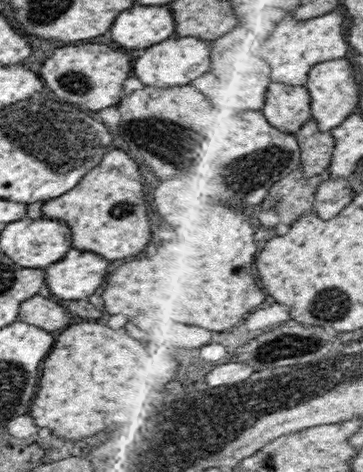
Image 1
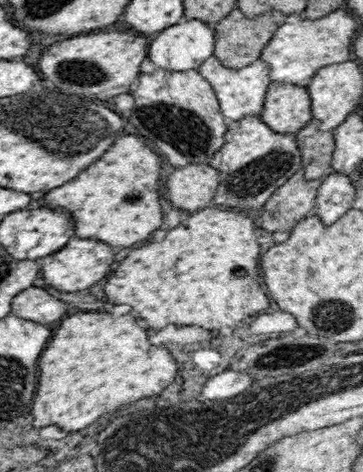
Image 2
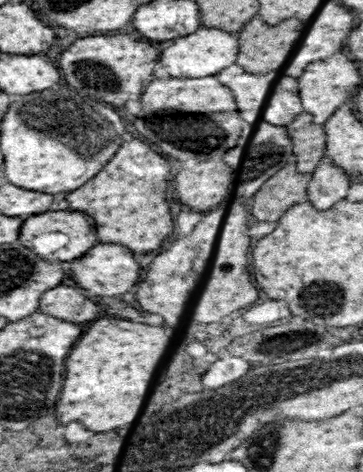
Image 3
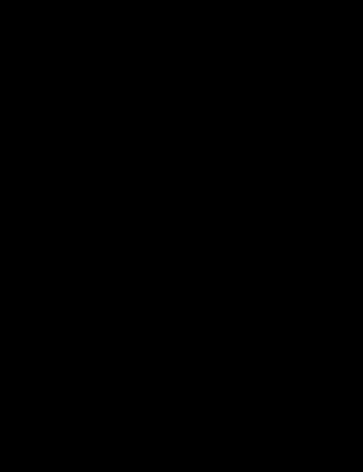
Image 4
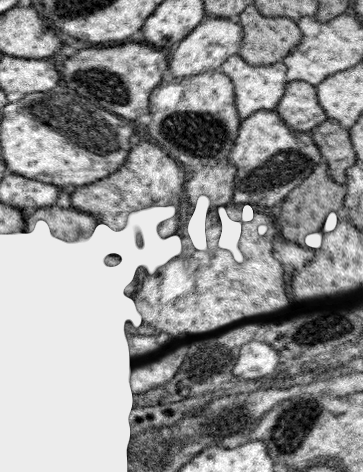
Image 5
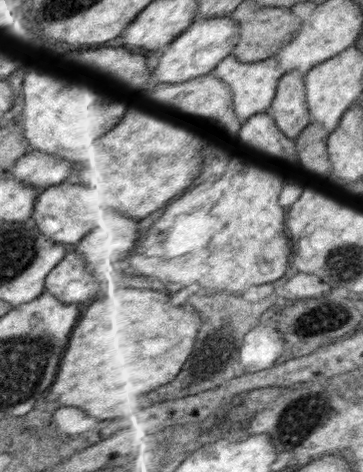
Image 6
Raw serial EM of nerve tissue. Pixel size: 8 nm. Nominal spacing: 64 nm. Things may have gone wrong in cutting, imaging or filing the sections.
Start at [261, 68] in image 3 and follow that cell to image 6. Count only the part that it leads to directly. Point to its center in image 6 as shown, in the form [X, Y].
[262, 31]

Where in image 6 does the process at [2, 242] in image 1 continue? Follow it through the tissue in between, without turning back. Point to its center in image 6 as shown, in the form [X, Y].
[68, 213]

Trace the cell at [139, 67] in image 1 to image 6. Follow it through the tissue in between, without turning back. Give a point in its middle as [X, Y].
[204, 45]

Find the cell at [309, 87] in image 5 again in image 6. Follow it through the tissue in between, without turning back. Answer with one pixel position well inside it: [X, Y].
[289, 108]

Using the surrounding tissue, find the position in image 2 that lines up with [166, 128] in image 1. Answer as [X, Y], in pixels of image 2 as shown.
[174, 118]

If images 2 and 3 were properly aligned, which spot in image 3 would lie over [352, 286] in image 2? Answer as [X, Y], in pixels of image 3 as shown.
[337, 271]

